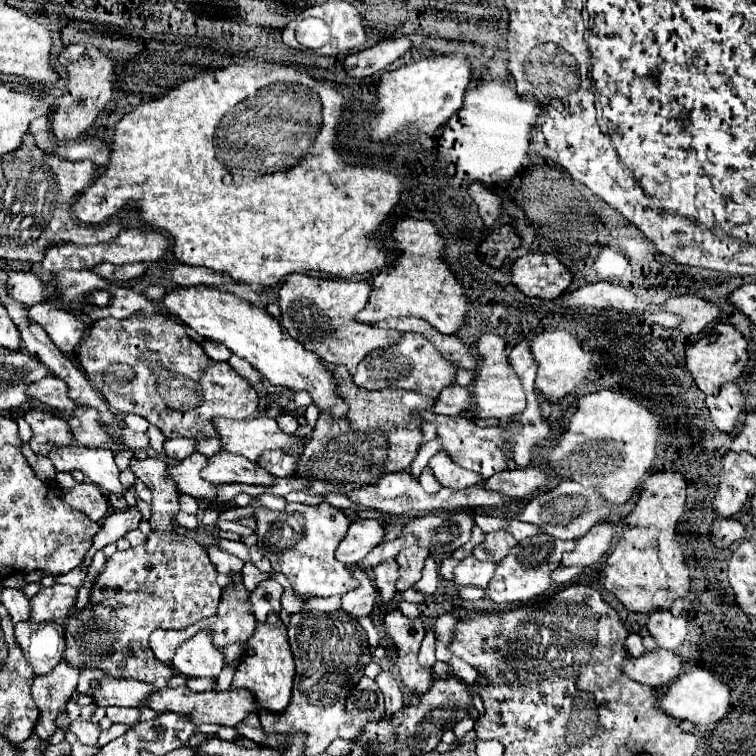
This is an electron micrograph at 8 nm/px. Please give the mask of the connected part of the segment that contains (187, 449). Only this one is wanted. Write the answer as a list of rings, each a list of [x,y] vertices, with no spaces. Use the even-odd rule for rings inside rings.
[[[165,439],[163,443],[163,449],[165,449],[165,455],[169,459],[175,459],[175,461],[181,461],[185,459],[187,455],[193,453],[195,449],[195,439]]]

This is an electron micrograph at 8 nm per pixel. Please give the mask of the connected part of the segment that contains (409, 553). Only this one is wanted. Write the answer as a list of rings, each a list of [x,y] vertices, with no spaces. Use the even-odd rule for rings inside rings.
[[[407,547],[403,549],[395,561],[399,565],[399,579],[395,583],[397,591],[407,591],[415,585],[415,581],[421,579],[421,569],[423,569],[423,561],[427,559],[427,549],[423,547]]]

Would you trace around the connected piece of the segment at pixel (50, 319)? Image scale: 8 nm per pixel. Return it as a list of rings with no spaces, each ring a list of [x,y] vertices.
[[[37,303],[29,309],[29,319],[39,323],[51,341],[57,345],[59,351],[65,355],[71,355],[75,345],[79,343],[85,323],[75,315],[65,309],[61,309],[57,303]]]

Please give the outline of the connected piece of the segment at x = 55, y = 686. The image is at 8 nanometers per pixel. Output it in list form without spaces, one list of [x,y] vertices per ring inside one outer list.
[[[61,661],[51,673],[35,677],[31,687],[31,697],[41,713],[33,735],[37,735],[39,739],[47,739],[57,731],[55,717],[59,713],[59,707],[67,703],[67,699],[73,695],[77,679],[79,679],[79,669],[67,667],[67,661]]]

